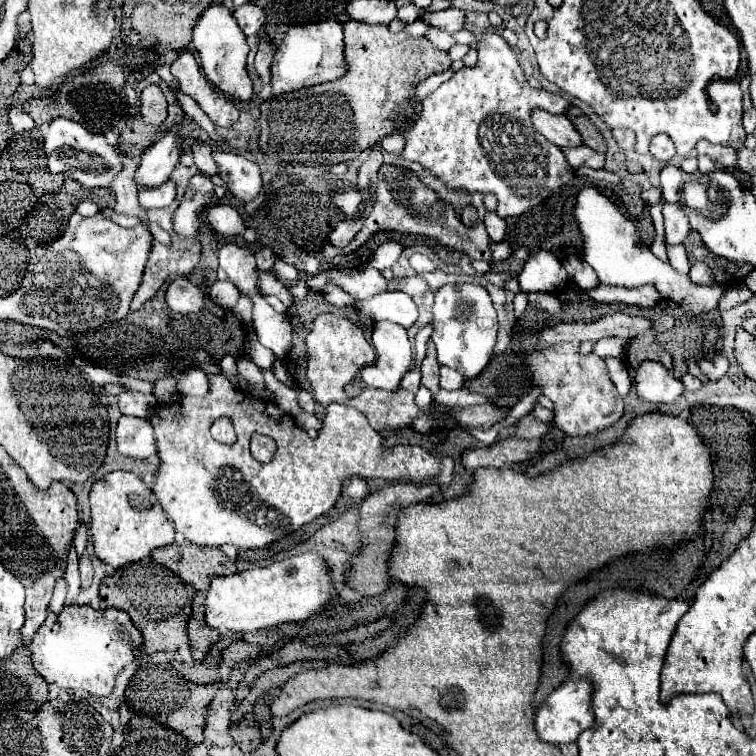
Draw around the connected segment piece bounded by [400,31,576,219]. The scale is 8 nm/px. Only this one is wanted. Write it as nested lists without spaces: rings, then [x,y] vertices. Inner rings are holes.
[[[486,31],[478,37],[478,63],[475,67],[458,70],[450,81],[442,83],[442,87],[422,101],[422,115],[412,131],[406,133],[406,143],[400,155],[402,159],[420,163],[450,191],[494,193],[498,199],[498,217],[516,217],[542,205],[552,193],[560,193],[576,173],[576,169],[568,165],[560,147],[544,139],[530,121],[532,109],[566,115],[568,107],[570,103],[558,93],[532,89],[512,47],[498,33]]]

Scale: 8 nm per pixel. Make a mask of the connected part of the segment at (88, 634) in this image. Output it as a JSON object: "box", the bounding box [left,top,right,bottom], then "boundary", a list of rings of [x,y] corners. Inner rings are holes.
{"box":[30,607,144,697],"boundary":[[[64,607],[60,617],[52,615],[48,611],[48,619],[44,621],[44,625],[40,627],[40,631],[34,635],[32,643],[30,643],[30,651],[32,651],[32,661],[36,671],[48,681],[58,685],[60,689],[66,691],[86,691],[92,693],[96,697],[108,697],[110,691],[114,691],[116,685],[116,677],[118,673],[134,661],[134,653],[142,647],[144,637],[142,633],[134,627],[132,619],[120,611],[120,609],[92,609],[92,607]],[[54,623],[60,623],[60,629],[54,631]]]}

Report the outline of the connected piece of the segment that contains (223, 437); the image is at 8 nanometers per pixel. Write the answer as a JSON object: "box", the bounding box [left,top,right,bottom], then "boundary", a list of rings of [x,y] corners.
{"box":[214,419,236,443],"boundary":[[[218,419],[214,423],[214,439],[220,443],[236,443],[236,433],[232,423],[228,423],[228,419]]]}

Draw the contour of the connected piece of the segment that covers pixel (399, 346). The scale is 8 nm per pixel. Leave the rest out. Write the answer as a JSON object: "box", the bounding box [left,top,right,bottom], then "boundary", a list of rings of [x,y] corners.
{"box":[362,321,414,391],"boundary":[[[378,321],[374,325],[372,345],[376,349],[376,361],[362,369],[362,381],[374,389],[398,391],[404,373],[410,371],[414,361],[406,329],[390,321]]]}

